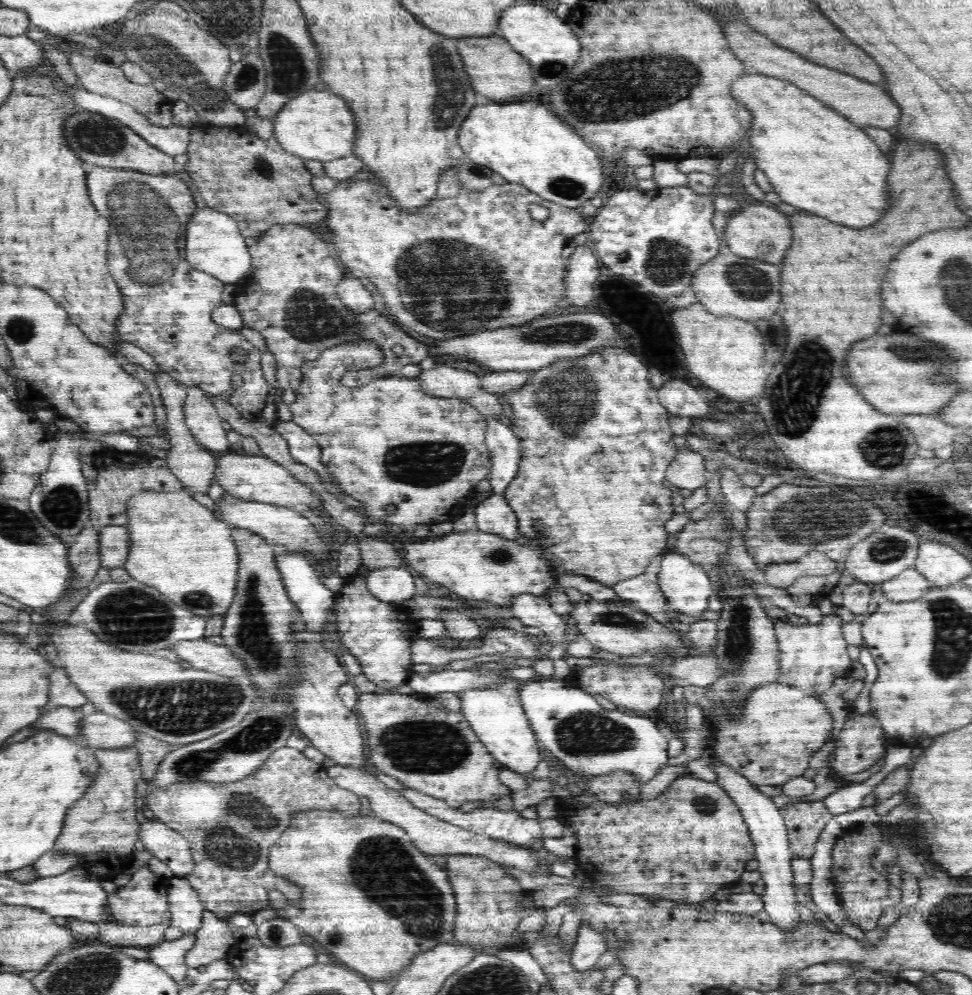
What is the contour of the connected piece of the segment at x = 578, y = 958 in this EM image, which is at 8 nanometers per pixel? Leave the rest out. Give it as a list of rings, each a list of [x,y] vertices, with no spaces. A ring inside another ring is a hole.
[[[580,925],[572,950],[572,966],[580,972],[598,964],[600,957],[608,950],[602,936],[590,925]]]

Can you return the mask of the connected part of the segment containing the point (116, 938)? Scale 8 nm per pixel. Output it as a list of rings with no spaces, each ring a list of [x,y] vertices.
[[[103,922],[97,923],[100,934],[96,940],[110,946],[121,948],[123,946],[135,946],[149,949],[153,945],[162,943],[164,934],[168,930],[168,924],[163,926],[128,926],[128,925],[108,925]]]

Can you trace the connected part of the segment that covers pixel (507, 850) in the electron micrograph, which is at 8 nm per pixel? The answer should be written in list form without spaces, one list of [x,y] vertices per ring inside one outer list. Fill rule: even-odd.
[[[336,764],[326,768],[326,772],[340,788],[349,790],[356,794],[356,796],[368,798],[372,814],[376,818],[403,828],[410,835],[412,842],[423,853],[429,855],[478,855],[492,861],[495,860],[497,863],[504,864],[504,866],[513,866],[518,870],[522,870],[522,872],[541,874],[538,869],[538,862],[536,861],[538,853],[535,853],[530,848],[499,841],[498,839],[486,836],[486,834],[470,832],[470,830],[439,820],[436,816],[431,816],[424,812],[424,810],[416,808],[416,806],[404,798],[402,793],[386,787],[384,783],[370,775],[364,768],[350,768],[349,766]]]

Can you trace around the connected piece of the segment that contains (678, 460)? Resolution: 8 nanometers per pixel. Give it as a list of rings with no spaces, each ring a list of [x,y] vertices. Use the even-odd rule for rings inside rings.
[[[681,449],[666,470],[667,483],[686,490],[696,490],[708,479],[705,458],[696,451]]]

